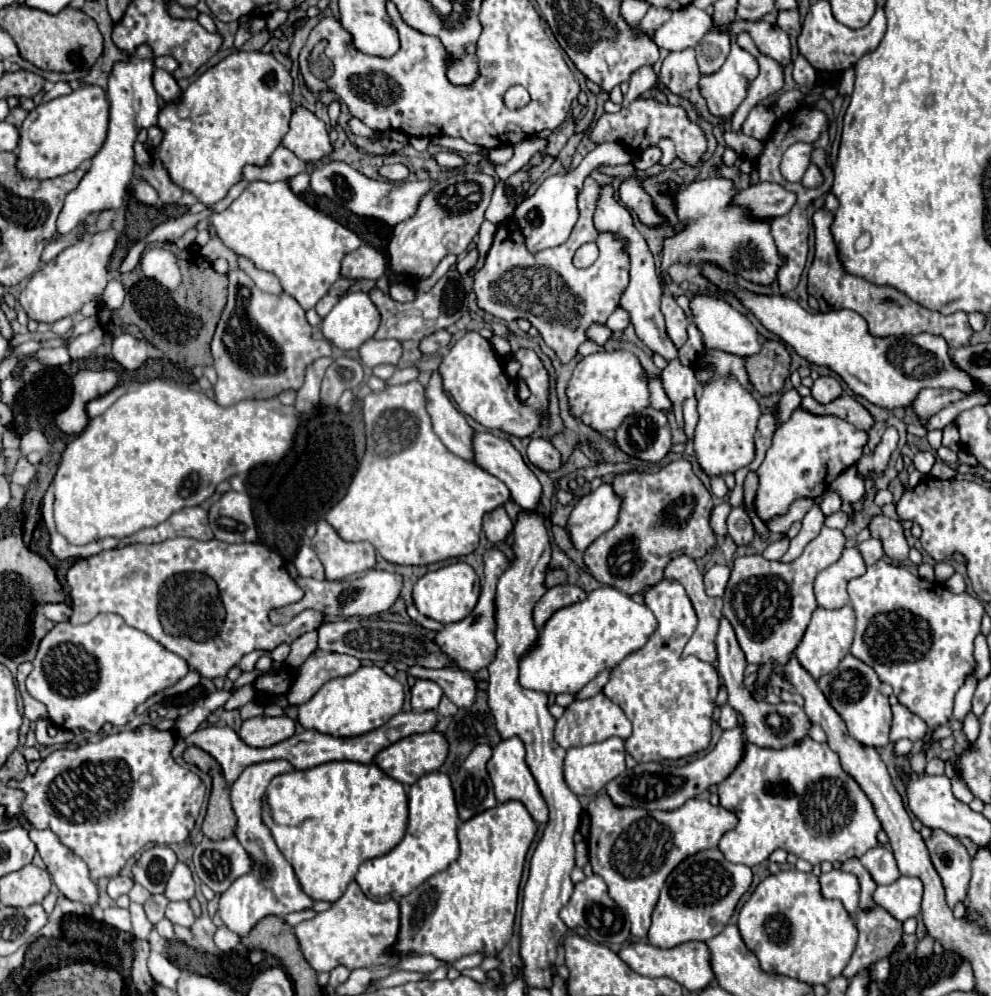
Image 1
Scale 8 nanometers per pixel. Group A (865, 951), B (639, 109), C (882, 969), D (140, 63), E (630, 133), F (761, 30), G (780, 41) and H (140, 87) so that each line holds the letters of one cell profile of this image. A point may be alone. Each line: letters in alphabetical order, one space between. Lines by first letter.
A
B E
C
D H
F G

